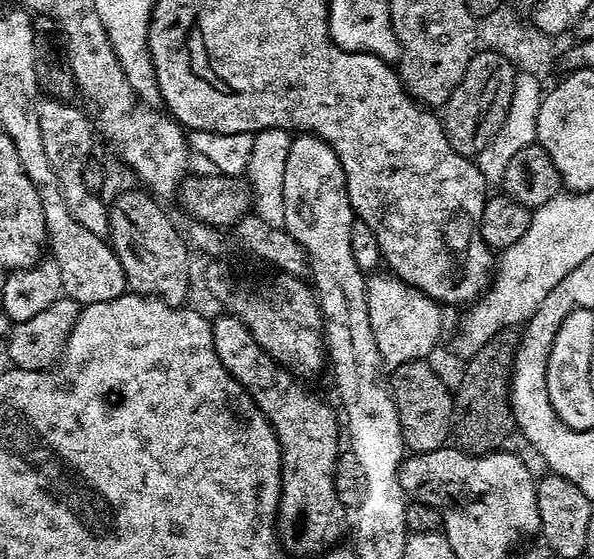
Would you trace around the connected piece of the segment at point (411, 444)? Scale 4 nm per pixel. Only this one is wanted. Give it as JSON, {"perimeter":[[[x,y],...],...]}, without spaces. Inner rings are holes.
{"perimeter":[[[415,360],[393,367],[389,380],[396,412],[400,416],[403,447],[407,451],[423,454],[447,445],[454,420],[454,396],[451,387],[442,383],[441,376],[426,360]]]}

